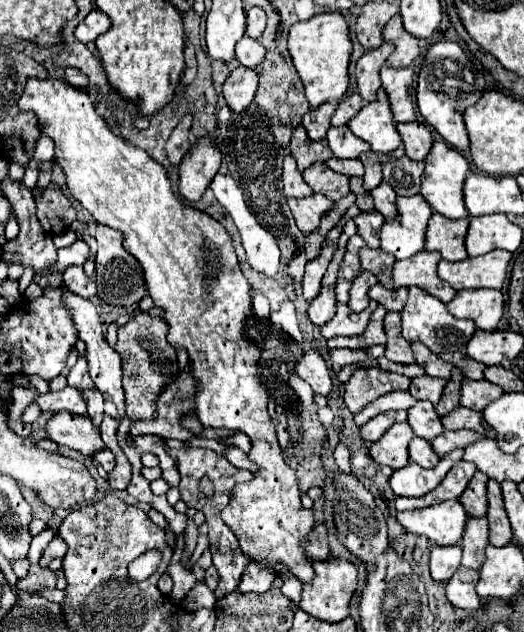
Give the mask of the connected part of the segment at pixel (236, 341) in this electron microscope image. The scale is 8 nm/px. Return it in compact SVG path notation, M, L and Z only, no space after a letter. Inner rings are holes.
M52 76L44 80L28 78L18 108L22 112L34 112L40 132L52 138L54 160L60 164L66 176L66 186L70 194L82 204L82 208L92 214L98 224L120 230L124 236L124 248L140 262L146 280L146 292L154 300L154 306L162 308L164 312L162 318L168 324L168 344L186 348L188 352L190 370L196 380L194 414L198 416L198 420L206 428L240 430L250 438L252 448L248 452L248 458L258 466L258 470L254 472L254 478L250 482L236 484L232 488L230 504L222 510L222 520L236 534L244 556L252 558L262 568L272 568L272 562L282 562L300 582L310 582L314 572L312 564L306 560L302 540L308 538L316 522L312 518L312 510L306 510L300 504L294 470L284 462L274 424L266 410L268 392L260 380L260 348L256 348L256 344L252 344L250 340L244 340L244 320L252 316L252 300L250 284L240 270L232 238L220 222L184 204L172 192L170 180L158 162L154 162L144 150L114 136L108 130L104 118L96 114L94 102L86 92Z

